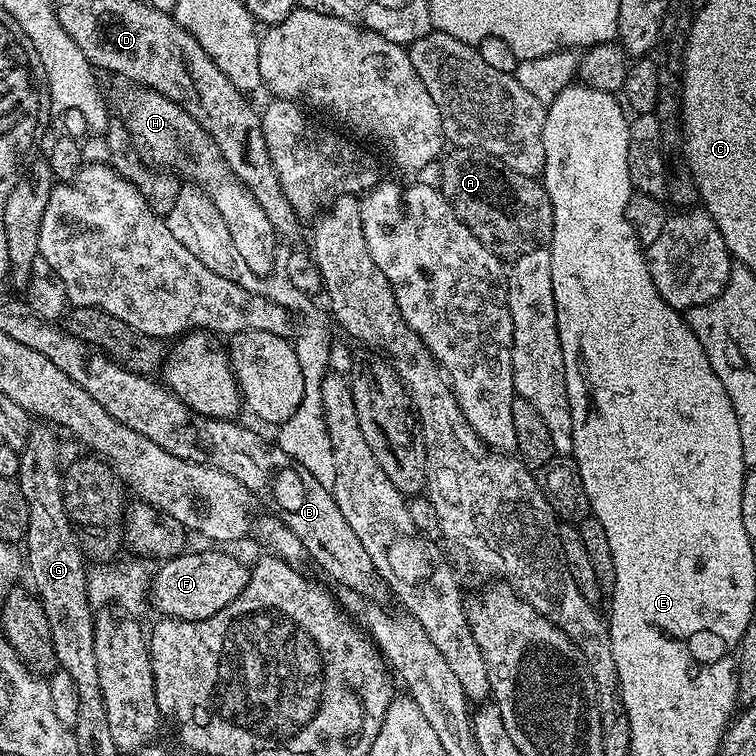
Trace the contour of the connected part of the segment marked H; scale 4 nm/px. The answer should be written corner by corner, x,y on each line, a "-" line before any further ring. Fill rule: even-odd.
136,86
131,90
133,92
124,96
119,116
131,147
161,160
164,163
161,165
167,166
173,173
181,177
189,176
200,187
197,189
202,190
203,195
216,207
218,214
222,214
222,222
226,222
232,239
231,251
236,251
240,256
249,256
254,271
271,273
278,234
270,226
266,210
262,210
252,191
232,173
211,134
185,108
154,89

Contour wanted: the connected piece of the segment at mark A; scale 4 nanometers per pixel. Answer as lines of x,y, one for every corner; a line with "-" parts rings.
453,147
451,151
443,157
445,160
440,168
438,187
440,193
446,198
446,202
454,210
454,214
458,214
458,218
467,226
470,234
474,234
474,238
482,242
482,246
486,246
501,260
511,262
522,254
530,254
530,250
545,247
552,241
554,226
552,207
544,185
539,179
518,174
513,168
505,166
502,161
478,151
477,148

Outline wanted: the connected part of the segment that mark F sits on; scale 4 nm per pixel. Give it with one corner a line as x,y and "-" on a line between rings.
185,550
178,556
169,556
163,561
164,564
159,569
155,569
152,586
150,589
151,607
156,607
160,611
159,615
164,618
174,620
201,620
210,618
210,614
218,614
222,606
234,602
242,590
246,590
248,581
249,565
243,564
236,556
231,556
228,552
191,552

